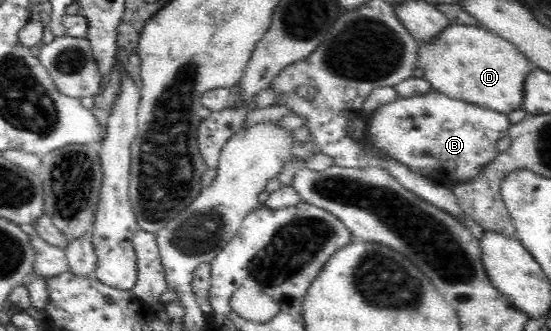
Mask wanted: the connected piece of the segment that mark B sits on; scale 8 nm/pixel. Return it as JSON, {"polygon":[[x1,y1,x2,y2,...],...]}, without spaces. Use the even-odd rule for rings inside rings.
{"polygon":[[439,91,405,98,397,98,393,103,382,105,375,110,369,119,366,139,371,148,381,154,391,156,415,173,429,179,453,187,457,182,469,181,483,171,500,152,497,150,497,141,508,135,509,115,493,109,484,108,471,102,453,99]]}

